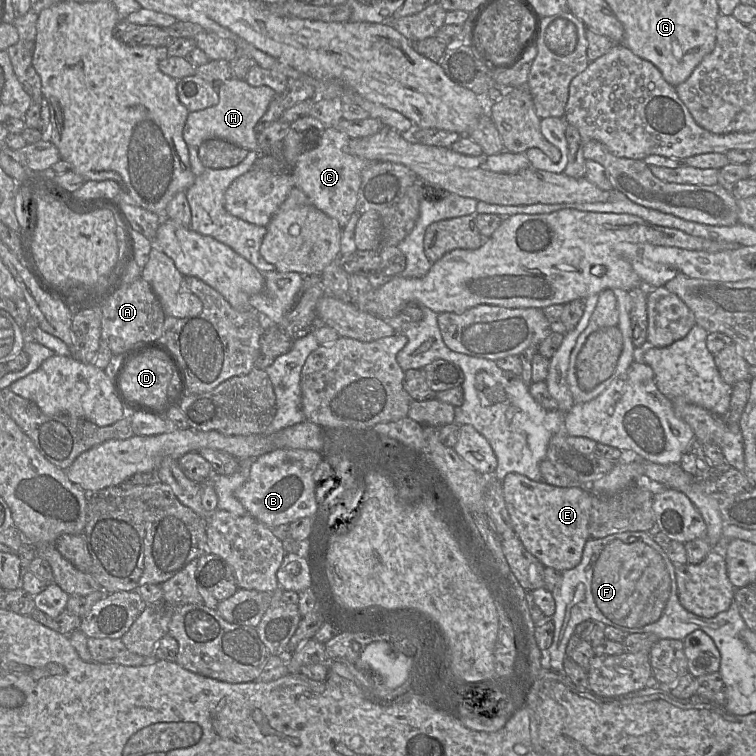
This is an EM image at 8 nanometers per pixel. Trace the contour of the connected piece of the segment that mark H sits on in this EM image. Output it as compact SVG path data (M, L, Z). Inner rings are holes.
M231 78L218 88L217 105L189 112L183 129L183 138L188 146L199 147L209 139L221 139L248 151L258 150L258 134L255 126L265 114L276 92L268 86L253 87L246 80Z

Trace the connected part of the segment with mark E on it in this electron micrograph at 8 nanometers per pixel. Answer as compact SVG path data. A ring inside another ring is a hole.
M511 472L502 481L503 496L513 529L525 549L545 567L560 572L575 568L589 535L592 493L587 487L557 487Z

